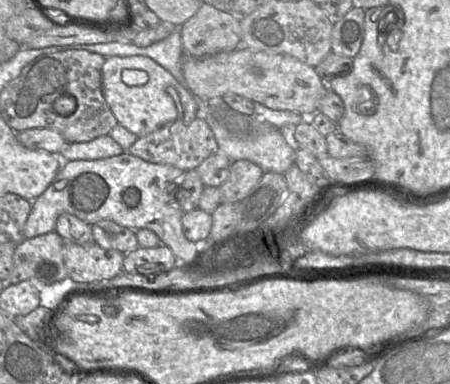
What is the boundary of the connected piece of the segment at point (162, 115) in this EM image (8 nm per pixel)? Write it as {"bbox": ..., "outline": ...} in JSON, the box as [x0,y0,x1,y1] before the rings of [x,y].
{"bbox":[102,56,202,137],"outline":[[[146,56],[106,57],[102,67],[102,92],[117,122],[138,137],[174,121],[189,124],[202,113],[202,103],[187,87]]]}

